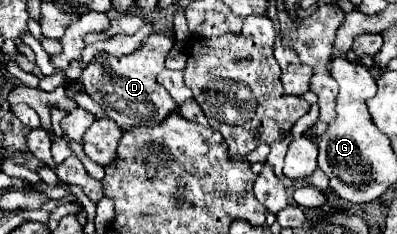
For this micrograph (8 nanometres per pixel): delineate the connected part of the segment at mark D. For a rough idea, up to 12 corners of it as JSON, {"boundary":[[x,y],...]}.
{"boundary":[[173,38],[83,70],[87,94],[121,130],[179,110],[157,74]]}

